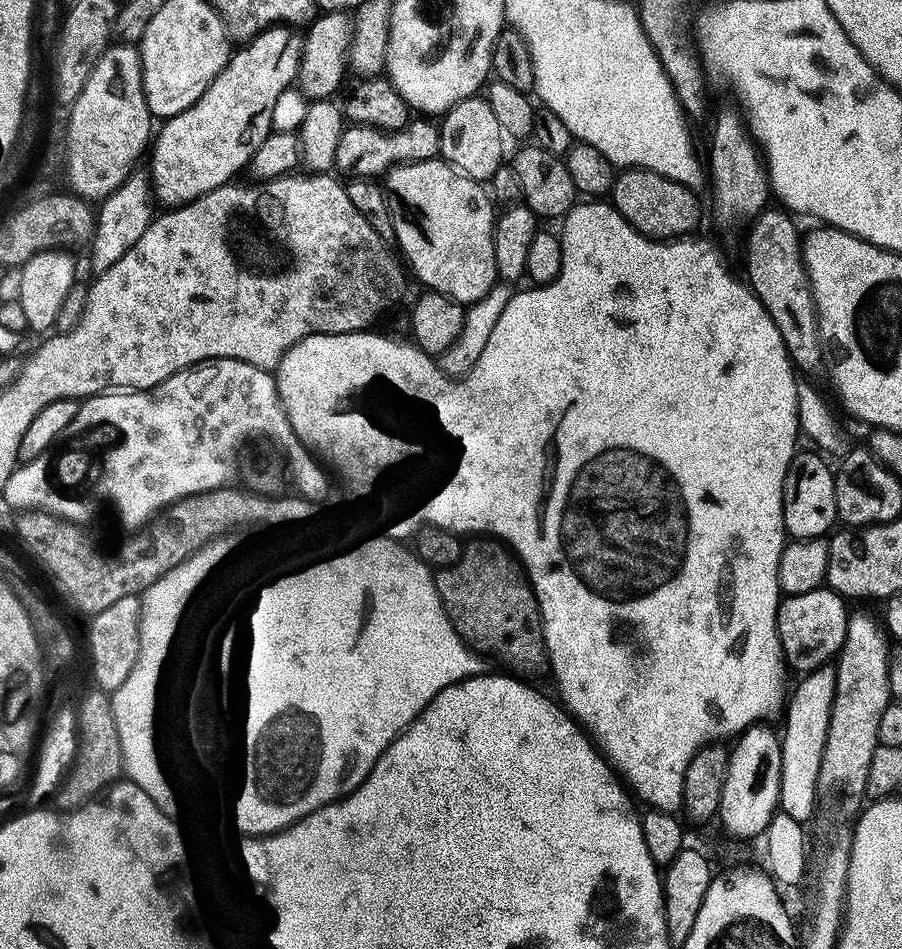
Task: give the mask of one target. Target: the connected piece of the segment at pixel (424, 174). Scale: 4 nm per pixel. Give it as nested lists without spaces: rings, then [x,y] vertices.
[[[443,159],[418,160],[415,164],[397,164],[387,173],[386,195],[392,211],[394,242],[404,251],[407,267],[424,283],[425,289],[440,292],[462,305],[477,304],[481,298],[497,287],[496,259],[494,258],[494,234],[497,209],[485,185],[469,176],[463,176]]]

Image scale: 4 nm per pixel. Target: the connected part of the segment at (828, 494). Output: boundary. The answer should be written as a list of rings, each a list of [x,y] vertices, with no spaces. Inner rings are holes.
[[[797,451],[790,462],[784,483],[784,530],[794,540],[827,537],[838,520],[834,502],[836,478],[833,469],[831,467],[828,469],[828,464],[824,461],[827,459],[819,451],[811,451]]]

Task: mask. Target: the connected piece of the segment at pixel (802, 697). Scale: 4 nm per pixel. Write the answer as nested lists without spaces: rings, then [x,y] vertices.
[[[832,666],[816,668],[801,680],[804,681],[793,692],[791,689],[786,700],[788,718],[784,722],[784,732],[782,731],[780,742],[782,786],[778,807],[783,815],[796,818],[801,822],[808,822],[812,816],[812,807],[816,804],[816,796],[818,797],[822,754],[828,737],[830,714],[836,689],[836,670]]]

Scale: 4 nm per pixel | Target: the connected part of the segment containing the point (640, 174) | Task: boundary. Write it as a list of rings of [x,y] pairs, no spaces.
[[[645,168],[621,171],[612,183],[610,203],[635,232],[657,242],[687,237],[700,224],[700,200],[695,191]]]

